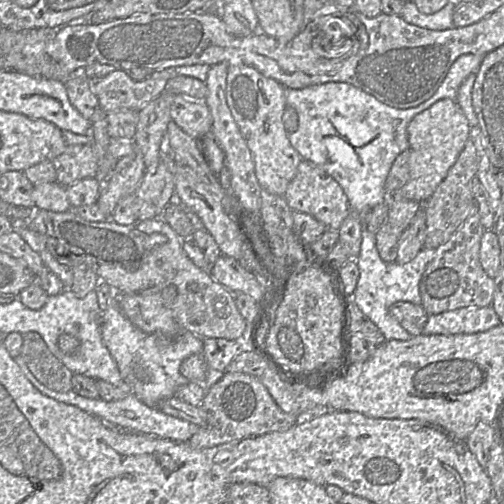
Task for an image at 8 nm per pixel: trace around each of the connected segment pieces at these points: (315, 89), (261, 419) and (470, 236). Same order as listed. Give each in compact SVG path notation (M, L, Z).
M463 54L459 56L451 65L446 77L444 78L443 82L438 87L434 95L428 100L426 100L425 102L421 103L420 105L414 108L408 108L408 109L396 109L396 108L390 107L378 101L372 95L369 95L366 92L362 91L361 89L355 87L354 85L346 83L346 82L327 82L323 84L308 86L302 89L285 88L285 99L286 99L287 106L290 106L296 110L298 114L298 120L299 120L298 129L293 133L288 133L288 139L291 145L294 147L294 149L301 155L302 159L311 161L315 163L316 165L320 166L339 183L339 185L342 187L342 189L344 190L348 198L350 209L353 212L357 212L359 214L366 214L375 206L387 200L387 193L384 188L385 180L387 178L387 175L396 157L399 154L401 154L403 151L409 149L407 126L410 123L410 121L413 119L413 117L423 112L424 110L430 108L434 103L436 103L437 101L441 99L447 98L451 100L456 100L460 85L468 77L469 74L478 73L478 70L480 68L480 65L484 57L485 55L475 55L475 54Z
M225 371L223 377L207 390L199 406L207 413L207 426L200 427L187 441L193 449L210 448L270 432L286 431L298 423L297 416L279 408L259 378L245 373Z
M473 204L469 216L450 239L436 249L434 259L427 265L419 284L422 306L428 315L469 306L487 307L492 304L495 284L484 271L479 258L481 238L485 229L478 208Z

